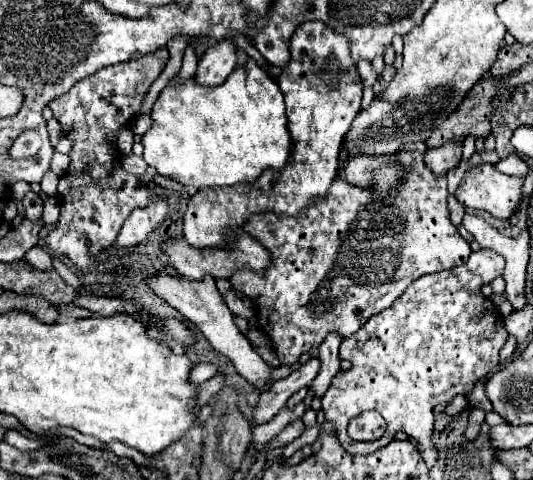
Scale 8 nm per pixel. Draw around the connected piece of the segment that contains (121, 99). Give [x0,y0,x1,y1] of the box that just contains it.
[45,48,167,270]

